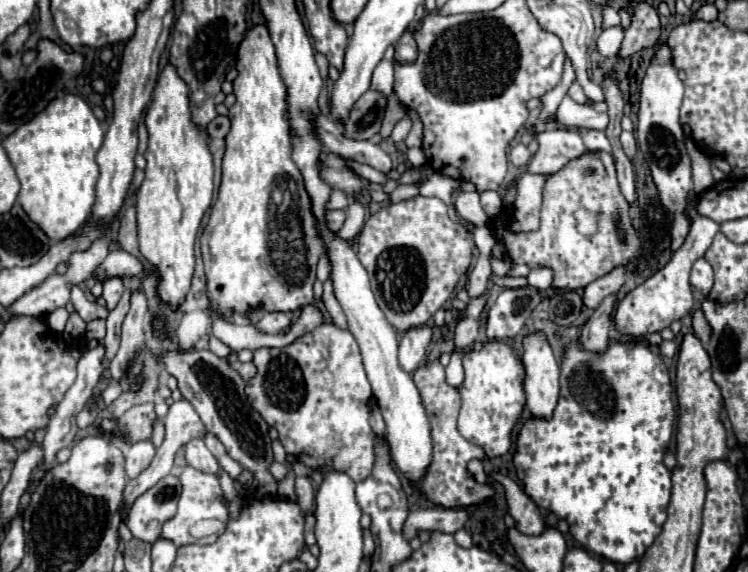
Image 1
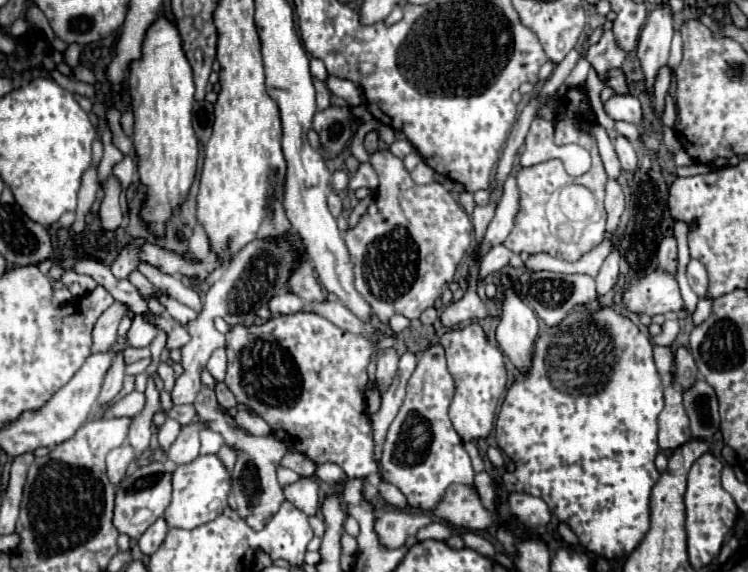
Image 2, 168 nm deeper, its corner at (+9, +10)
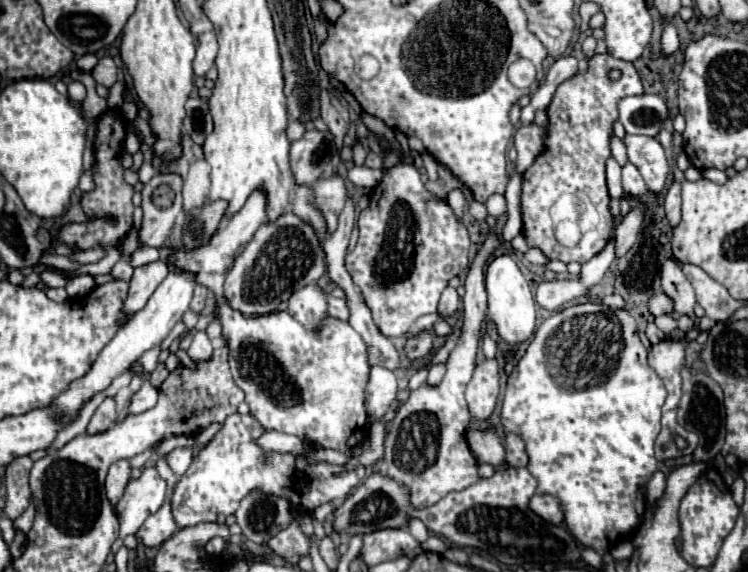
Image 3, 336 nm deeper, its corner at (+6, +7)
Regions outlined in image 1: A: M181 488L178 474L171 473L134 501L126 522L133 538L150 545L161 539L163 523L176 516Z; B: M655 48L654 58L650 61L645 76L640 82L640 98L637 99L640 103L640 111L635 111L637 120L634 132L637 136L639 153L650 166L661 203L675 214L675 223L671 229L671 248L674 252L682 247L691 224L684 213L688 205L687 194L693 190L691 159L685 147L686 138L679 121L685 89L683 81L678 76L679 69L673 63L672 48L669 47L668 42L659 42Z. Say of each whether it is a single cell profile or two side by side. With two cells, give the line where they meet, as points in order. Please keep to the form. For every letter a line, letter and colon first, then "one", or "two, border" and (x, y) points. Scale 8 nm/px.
A: one
B: one

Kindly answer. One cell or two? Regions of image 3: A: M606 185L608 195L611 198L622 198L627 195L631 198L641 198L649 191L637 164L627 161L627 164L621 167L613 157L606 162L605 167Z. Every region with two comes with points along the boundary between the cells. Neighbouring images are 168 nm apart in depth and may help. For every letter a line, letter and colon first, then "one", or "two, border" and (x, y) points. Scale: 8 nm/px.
A: two, border (621, 167), (621, 188), (625, 194)

